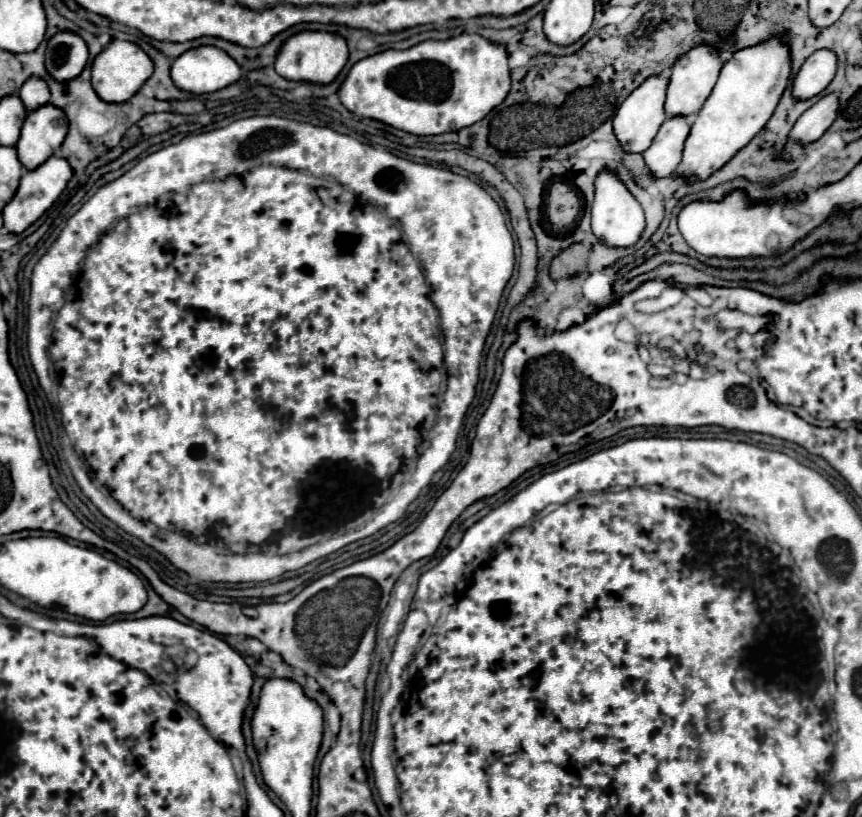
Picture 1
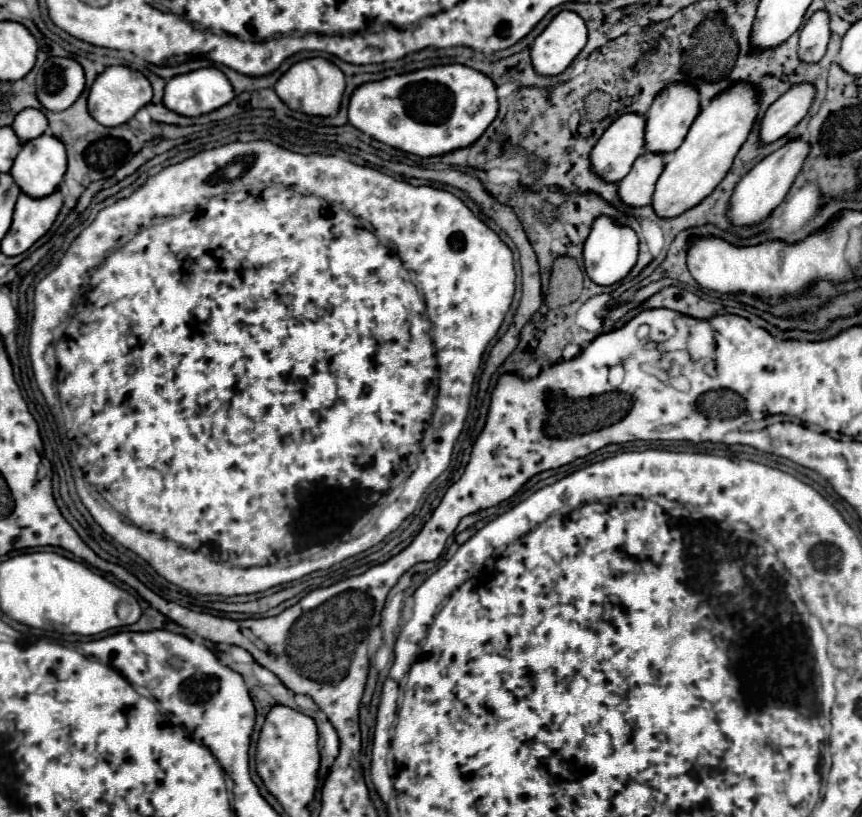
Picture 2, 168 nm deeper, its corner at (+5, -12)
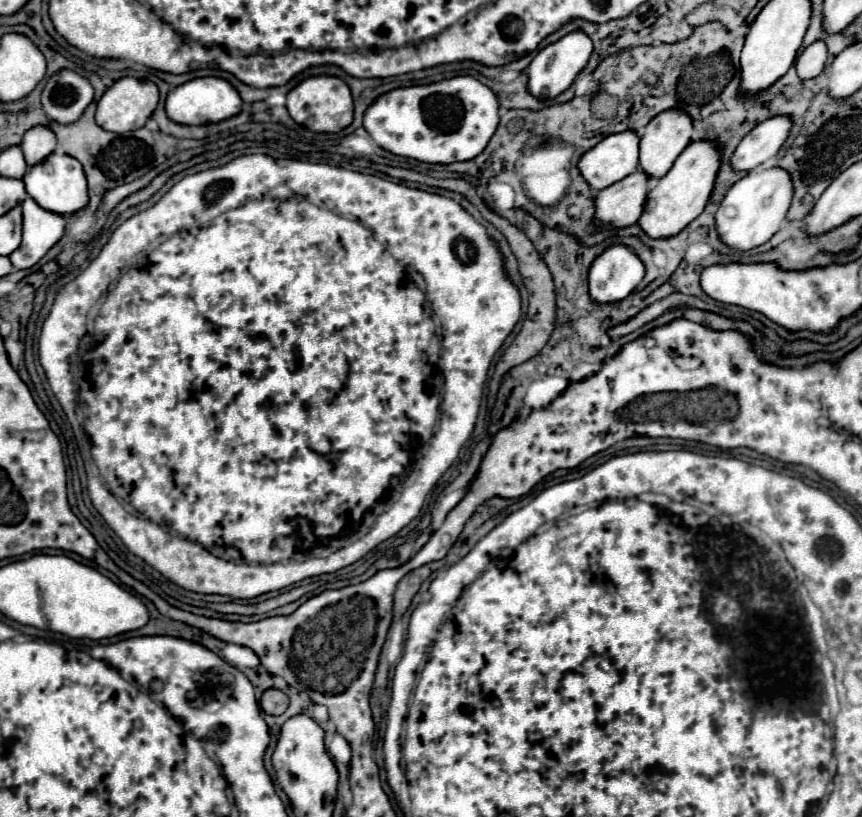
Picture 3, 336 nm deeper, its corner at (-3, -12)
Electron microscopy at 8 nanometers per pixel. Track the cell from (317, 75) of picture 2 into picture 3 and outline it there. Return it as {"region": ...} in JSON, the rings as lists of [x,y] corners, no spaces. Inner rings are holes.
{"region":[[[328,75],[308,77],[298,87],[294,87],[288,93],[286,109],[298,125],[302,125],[314,133],[338,133],[338,131],[346,129],[352,123],[352,111],[354,111],[348,85],[342,79],[328,77]]]}

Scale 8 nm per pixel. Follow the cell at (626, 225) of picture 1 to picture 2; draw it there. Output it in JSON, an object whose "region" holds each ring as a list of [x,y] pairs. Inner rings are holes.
{"region":[[[596,217],[590,235],[584,243],[584,269],[588,277],[598,285],[614,285],[634,267],[638,257],[638,237],[632,227],[616,223],[612,217]]]}

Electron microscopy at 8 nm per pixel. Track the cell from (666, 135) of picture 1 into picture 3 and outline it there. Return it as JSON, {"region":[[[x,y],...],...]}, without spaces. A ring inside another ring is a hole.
{"region":[[[638,169],[636,173],[624,177],[622,181],[598,191],[594,195],[594,221],[592,221],[594,227],[598,231],[604,231],[604,229],[622,229],[634,225],[640,219],[642,207],[646,203],[646,187],[648,187],[648,177]]]}

